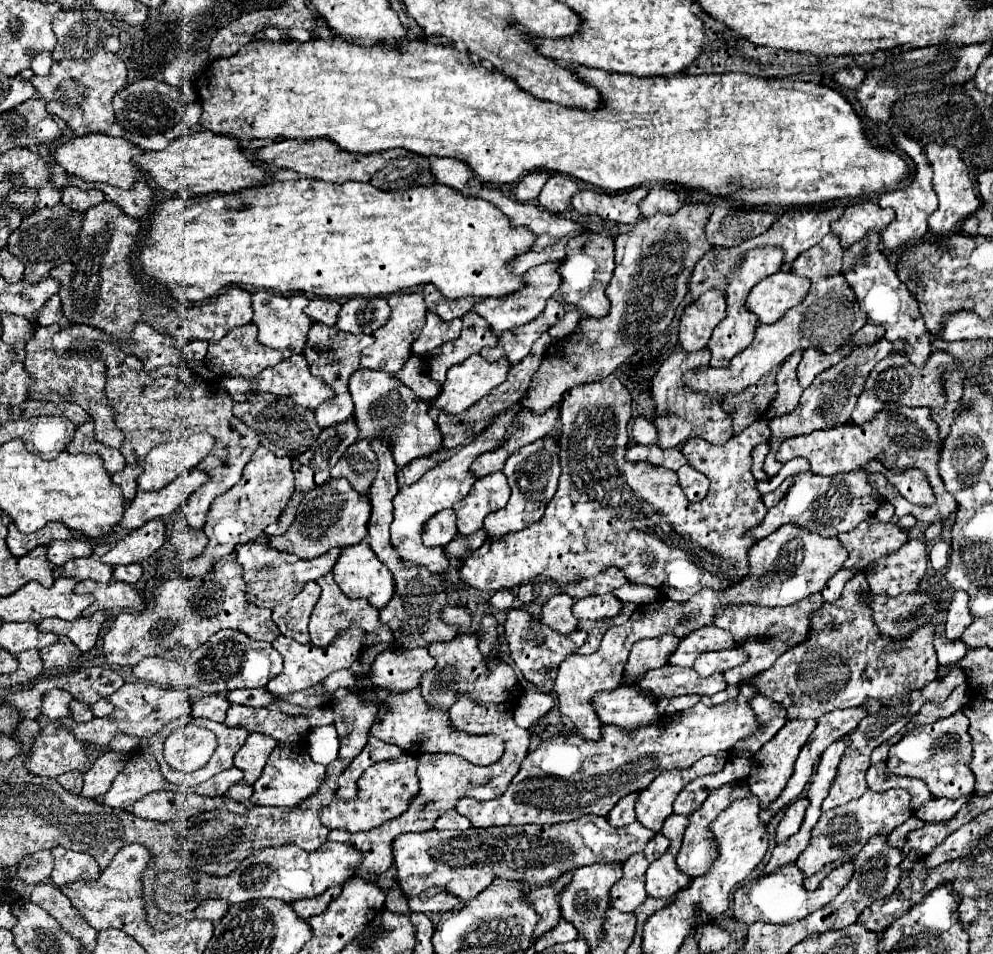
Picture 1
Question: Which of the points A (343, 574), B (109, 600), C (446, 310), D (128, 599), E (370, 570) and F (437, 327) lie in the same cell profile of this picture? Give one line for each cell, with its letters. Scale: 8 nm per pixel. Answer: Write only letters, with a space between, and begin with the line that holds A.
A E
B D
C
F

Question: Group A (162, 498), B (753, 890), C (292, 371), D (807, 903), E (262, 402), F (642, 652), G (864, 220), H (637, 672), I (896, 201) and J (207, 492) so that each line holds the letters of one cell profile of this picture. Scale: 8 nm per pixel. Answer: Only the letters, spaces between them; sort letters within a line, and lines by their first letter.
A
B D
C
E
F H
G
I
J

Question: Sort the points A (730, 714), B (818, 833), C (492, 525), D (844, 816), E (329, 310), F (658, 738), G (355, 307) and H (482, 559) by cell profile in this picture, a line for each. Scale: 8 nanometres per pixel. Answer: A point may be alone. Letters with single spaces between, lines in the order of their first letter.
A F
B D
C
E
G
H

